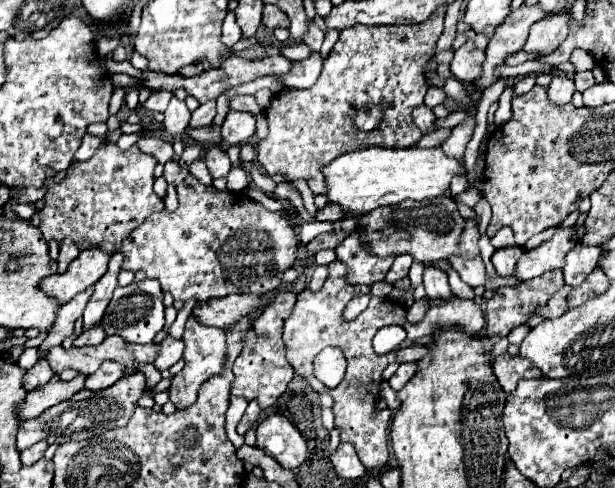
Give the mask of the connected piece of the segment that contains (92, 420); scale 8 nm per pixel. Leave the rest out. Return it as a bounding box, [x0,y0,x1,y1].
[16,372,146,452]

